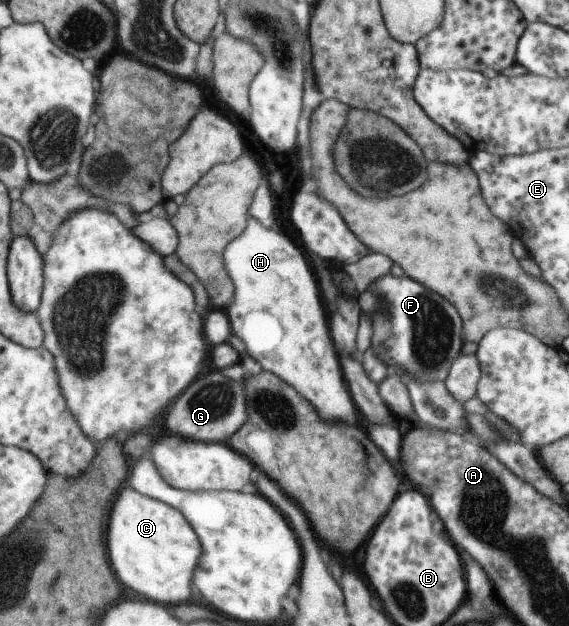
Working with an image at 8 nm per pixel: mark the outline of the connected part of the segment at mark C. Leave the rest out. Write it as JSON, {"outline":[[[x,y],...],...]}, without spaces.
{"outline":[[[126,486],[113,503],[107,540],[113,572],[126,590],[133,590],[143,599],[166,607],[173,602],[187,602],[189,588],[193,590],[190,576],[200,546],[188,521],[177,509]]]}

